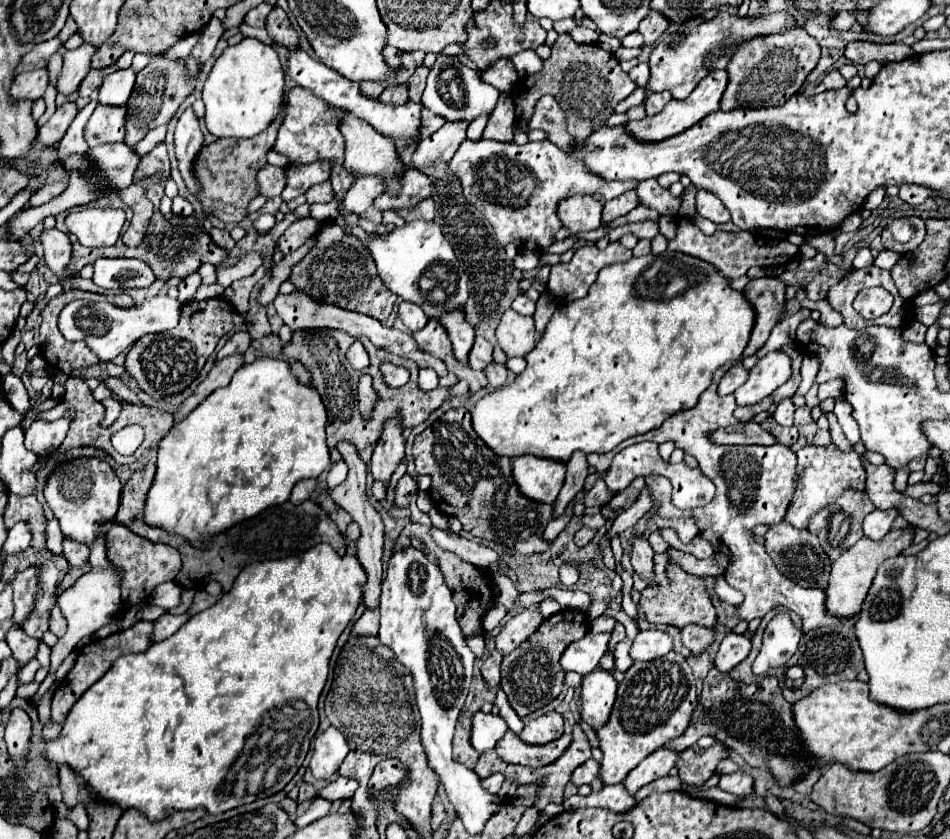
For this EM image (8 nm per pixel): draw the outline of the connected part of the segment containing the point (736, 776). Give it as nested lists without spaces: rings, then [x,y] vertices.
[[[734,772],[734,774],[722,774],[720,784],[722,790],[730,794],[752,794],[752,778],[746,772]]]

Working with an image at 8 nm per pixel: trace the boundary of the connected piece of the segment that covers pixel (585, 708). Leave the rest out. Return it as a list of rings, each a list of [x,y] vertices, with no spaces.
[[[598,668],[586,674],[582,680],[582,722],[590,724],[594,730],[602,728],[610,718],[616,690],[618,682],[610,672]]]

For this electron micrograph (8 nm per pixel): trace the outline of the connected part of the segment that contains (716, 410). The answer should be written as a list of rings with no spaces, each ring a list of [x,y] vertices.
[[[728,364],[716,372],[714,384],[700,396],[698,404],[686,412],[678,412],[670,416],[670,420],[664,420],[662,428],[654,428],[654,432],[646,432],[642,436],[632,436],[624,440],[612,452],[606,454],[588,454],[588,464],[594,466],[598,472],[608,470],[610,460],[616,456],[620,450],[630,446],[632,442],[640,440],[654,440],[658,444],[666,440],[674,440],[678,448],[682,448],[686,454],[692,454],[702,472],[716,484],[716,496],[714,500],[696,510],[682,512],[672,503],[671,494],[673,486],[669,479],[650,475],[645,478],[647,486],[652,492],[652,502],[658,508],[658,516],[662,518],[694,518],[700,536],[708,540],[714,548],[714,552],[722,552],[728,556],[728,568],[726,568],[726,580],[732,588],[740,590],[744,594],[744,602],[736,606],[736,616],[740,620],[754,620],[764,616],[770,608],[774,606],[786,606],[794,610],[802,620],[804,632],[810,632],[814,628],[830,626],[830,624],[850,624],[854,626],[858,620],[858,614],[852,618],[842,618],[842,616],[830,616],[826,612],[826,592],[818,588],[802,588],[782,576],[776,568],[776,564],[770,560],[766,554],[766,548],[760,546],[754,540],[752,528],[758,524],[778,524],[786,508],[790,504],[792,492],[794,492],[794,474],[796,474],[796,450],[786,448],[784,444],[774,444],[774,446],[720,446],[710,440],[710,432],[716,428],[734,426],[740,423],[734,417],[736,410],[736,400],[734,396],[724,396],[720,398],[716,394],[718,378],[734,364]]]

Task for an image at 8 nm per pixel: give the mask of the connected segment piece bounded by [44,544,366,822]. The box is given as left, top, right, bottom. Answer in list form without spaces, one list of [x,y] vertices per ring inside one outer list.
[[[316,544],[314,548],[308,548],[308,552],[302,552],[298,556],[250,564],[250,568],[244,568],[238,574],[238,580],[234,580],[228,594],[224,594],[208,610],[194,614],[170,638],[154,642],[146,652],[118,658],[112,668],[80,696],[80,700],[70,710],[60,736],[46,744],[44,756],[58,766],[64,762],[70,764],[78,774],[84,776],[84,780],[98,798],[106,802],[116,802],[122,810],[138,808],[152,822],[164,820],[174,810],[194,810],[198,806],[204,806],[210,814],[222,814],[230,808],[244,806],[258,798],[280,792],[302,766],[310,740],[318,730],[318,698],[328,680],[328,662],[336,648],[338,636],[344,632],[362,602],[364,584],[366,572],[362,572],[362,566],[356,556],[338,556],[330,544]]]

